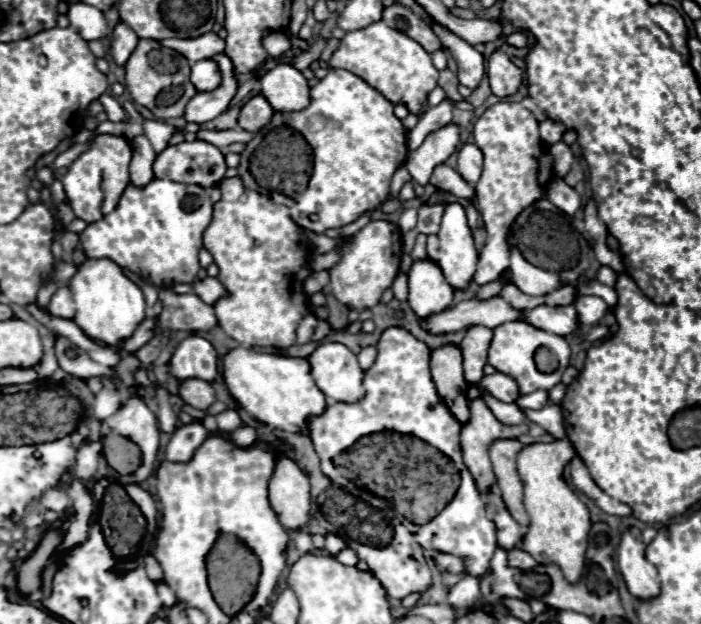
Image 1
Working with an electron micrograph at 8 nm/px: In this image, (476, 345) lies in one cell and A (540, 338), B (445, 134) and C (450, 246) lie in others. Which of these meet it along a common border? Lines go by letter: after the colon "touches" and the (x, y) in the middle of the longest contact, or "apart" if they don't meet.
A: touches (488, 346)
B: apart
C: apart

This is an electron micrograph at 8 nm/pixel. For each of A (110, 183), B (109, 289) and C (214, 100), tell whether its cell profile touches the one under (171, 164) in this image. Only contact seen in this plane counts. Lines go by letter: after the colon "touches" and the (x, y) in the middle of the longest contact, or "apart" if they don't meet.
A: apart
B: apart
C: apart

